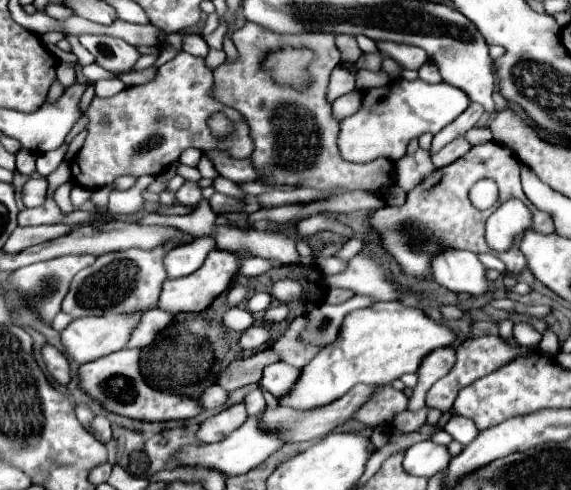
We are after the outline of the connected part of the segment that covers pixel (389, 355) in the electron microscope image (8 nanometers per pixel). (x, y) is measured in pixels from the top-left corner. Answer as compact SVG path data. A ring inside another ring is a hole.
M376 303L368 309L358 309L344 319L336 341L328 349L320 351L312 363L302 369L292 393L280 399L280 405L314 409L342 397L358 383L392 383L404 373L416 373L428 353L438 347L452 347L454 341L456 333L430 319L422 309L406 307L402 303Z

